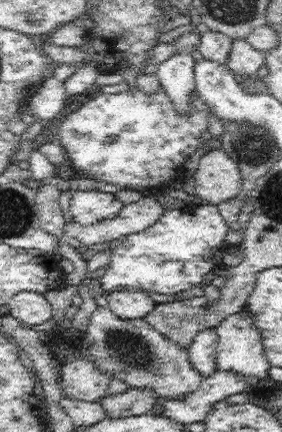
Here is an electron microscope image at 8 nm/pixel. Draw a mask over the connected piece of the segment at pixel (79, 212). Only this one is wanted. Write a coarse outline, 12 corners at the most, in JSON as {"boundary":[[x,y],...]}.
{"boundary":[[73,191],[69,215],[83,226],[126,206],[115,193]]}

